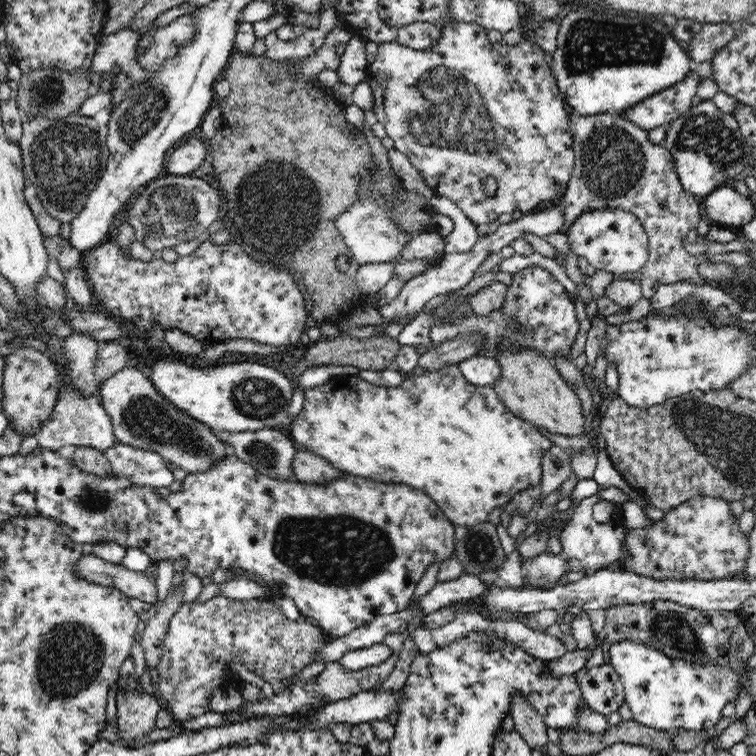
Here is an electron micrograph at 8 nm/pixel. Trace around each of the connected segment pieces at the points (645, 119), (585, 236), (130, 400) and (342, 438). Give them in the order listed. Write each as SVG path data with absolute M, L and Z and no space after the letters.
M692 70L684 80L632 106L630 112L623 112L624 118L646 131L660 126L669 126L692 108L692 98L697 96L696 92L700 83L701 77Z
M603 208L584 212L566 233L568 244L577 256L584 256L596 270L606 270L619 277L630 277L648 262L649 238L642 222L630 212Z
M136 367L123 368L102 381L96 393L110 415L118 442L157 452L167 463L180 466L186 473L206 472L214 461L232 453L209 426L178 410L155 389L150 377Z
M446 365L438 370L430 370L421 376L413 376L409 379L403 379L402 384L396 387L383 387L372 384L364 380L356 371L344 375L332 377L326 381L326 384L305 388L304 390L303 408L298 414L302 418L294 418L287 421L284 430L291 439L306 446L306 450L312 450L314 454L322 456L324 460L328 460L334 468L356 474L356 476L366 476L366 478L374 478L378 482L400 482L411 486L414 489L421 490L426 493L439 507L440 510L448 517L454 525L472 526L478 523L489 521L489 513L494 509L502 509L502 506L512 500L512 497L526 488L541 484L542 480L542 457L552 445L552 441L546 439L538 428L532 423L522 420L510 412L498 398L496 391L492 386L476 386L470 384L464 376L462 376L459 365Z

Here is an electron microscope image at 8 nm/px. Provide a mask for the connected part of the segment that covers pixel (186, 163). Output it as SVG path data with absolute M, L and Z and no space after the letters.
M192 136L182 145L178 145L168 156L165 169L175 175L191 176L206 159L206 145L203 140L196 140Z

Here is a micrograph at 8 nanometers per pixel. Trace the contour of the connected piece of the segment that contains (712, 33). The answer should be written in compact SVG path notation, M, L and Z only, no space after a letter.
M704 23L701 31L684 45L693 65L710 61L732 40L735 25Z

